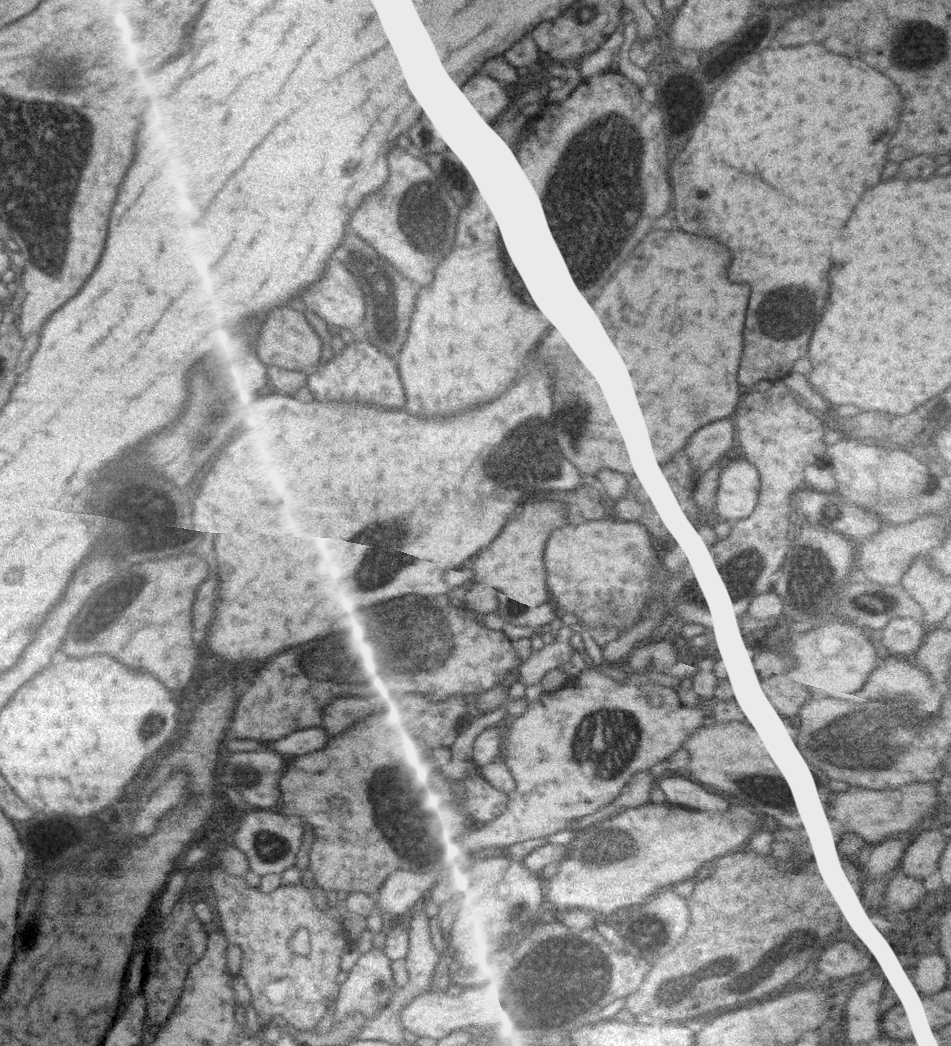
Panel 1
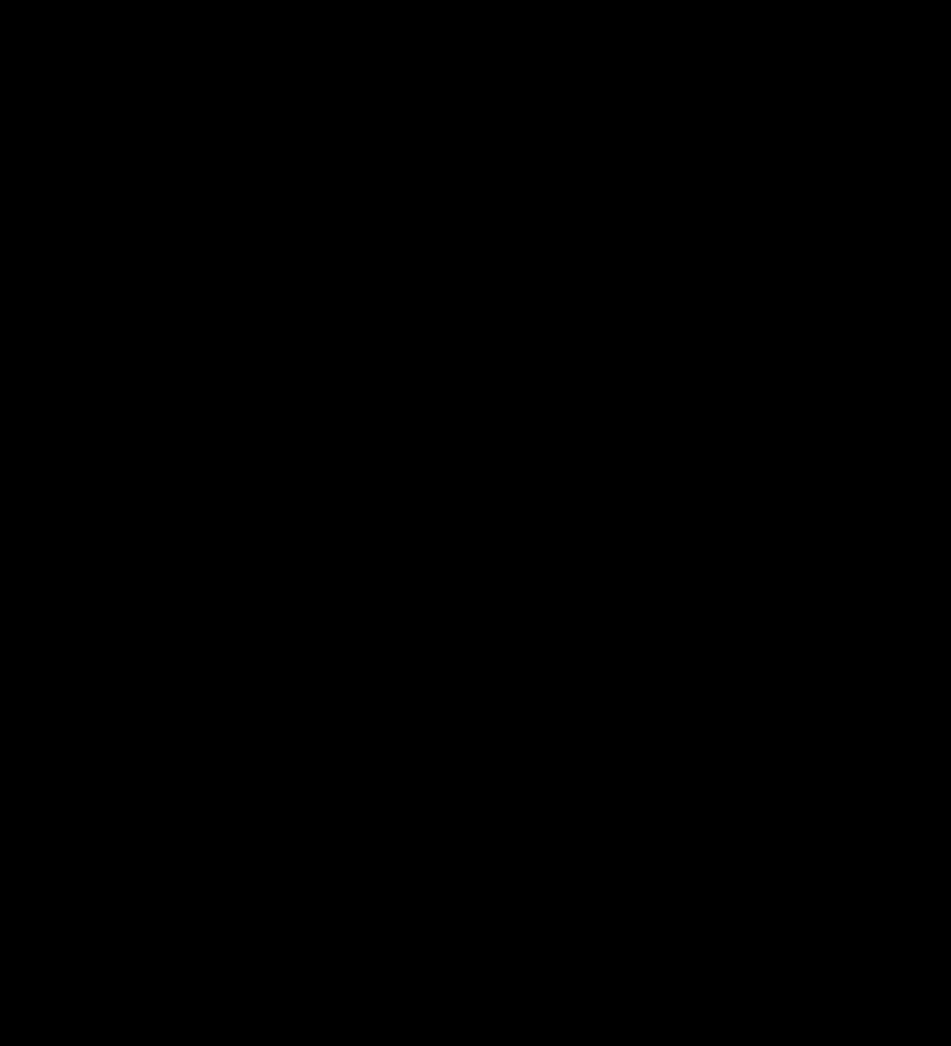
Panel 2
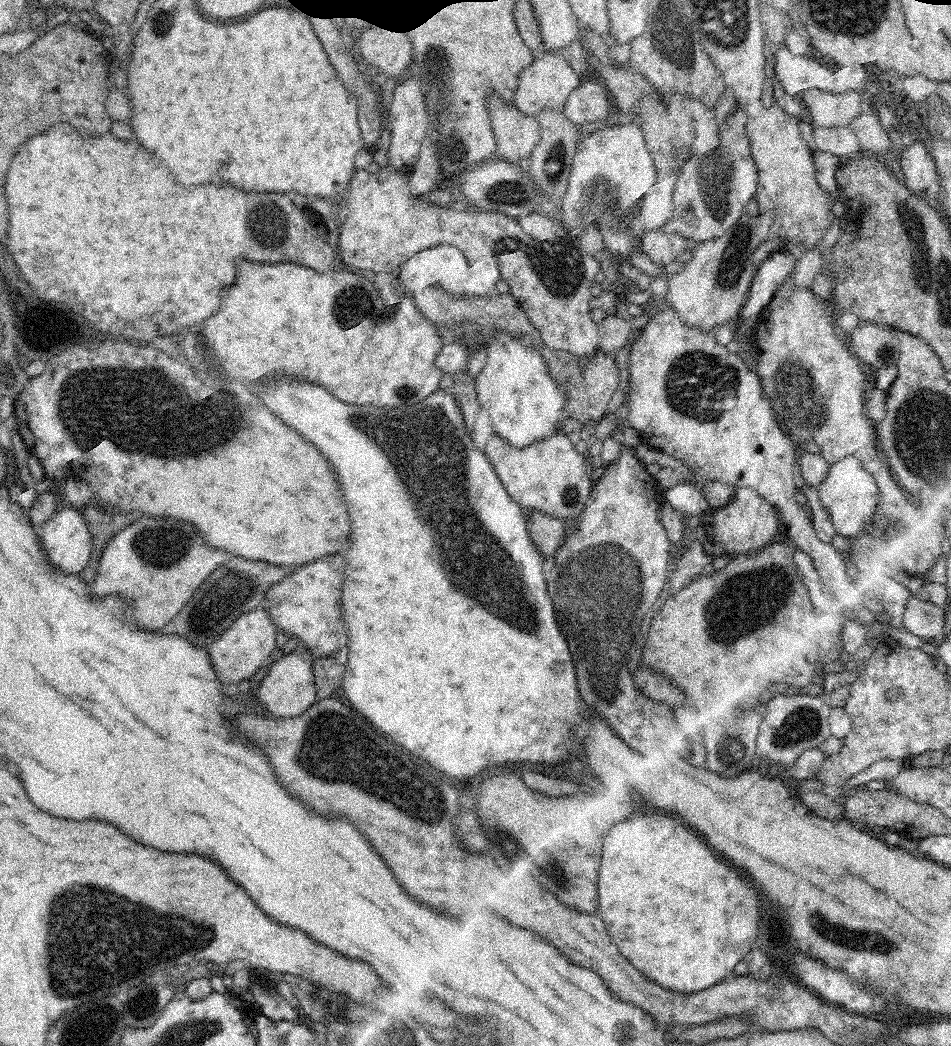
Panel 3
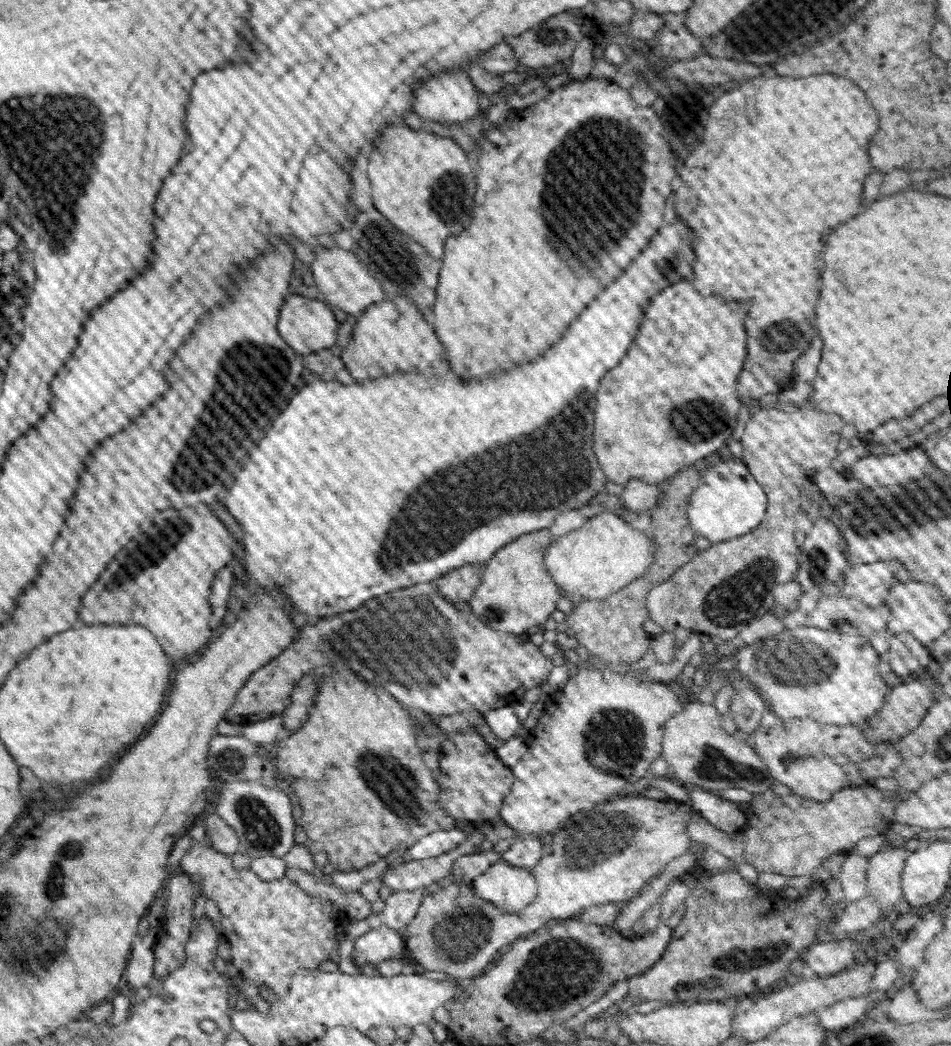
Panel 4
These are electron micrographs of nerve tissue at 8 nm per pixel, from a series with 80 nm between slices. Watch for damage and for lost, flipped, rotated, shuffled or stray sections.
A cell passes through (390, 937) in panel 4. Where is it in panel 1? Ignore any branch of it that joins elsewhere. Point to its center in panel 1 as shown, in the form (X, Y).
(368, 989)

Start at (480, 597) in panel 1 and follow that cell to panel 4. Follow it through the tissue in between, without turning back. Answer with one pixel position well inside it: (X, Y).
(458, 586)

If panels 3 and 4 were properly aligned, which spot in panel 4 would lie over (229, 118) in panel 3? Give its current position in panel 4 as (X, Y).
(892, 294)

